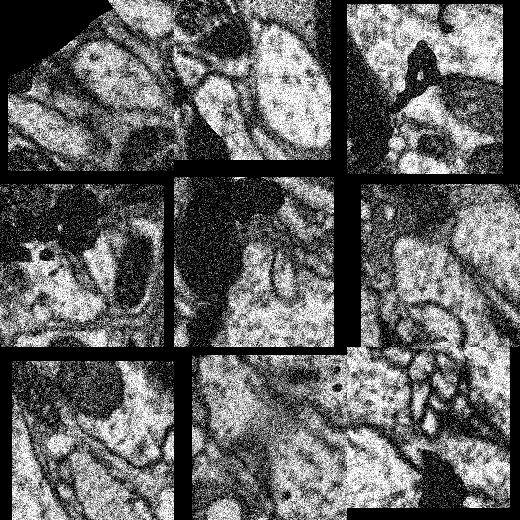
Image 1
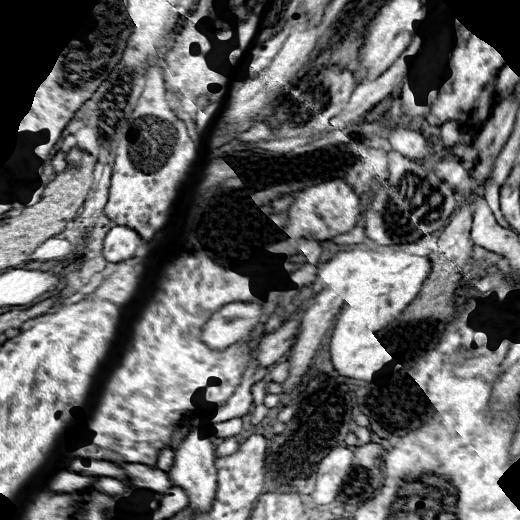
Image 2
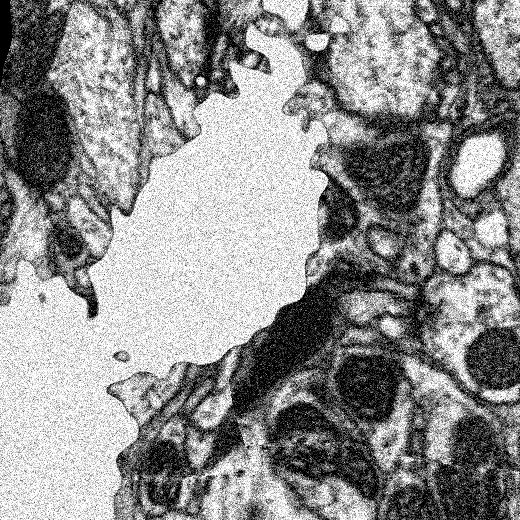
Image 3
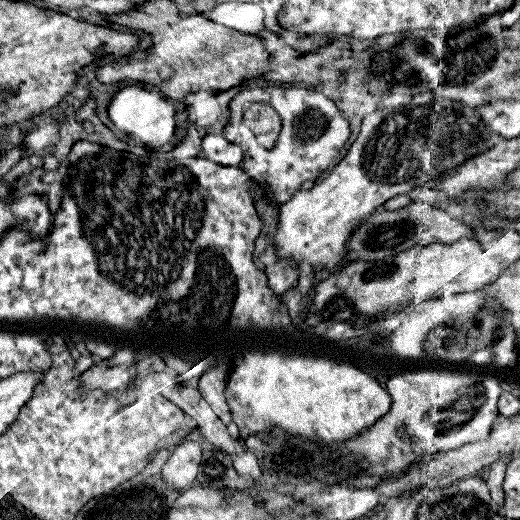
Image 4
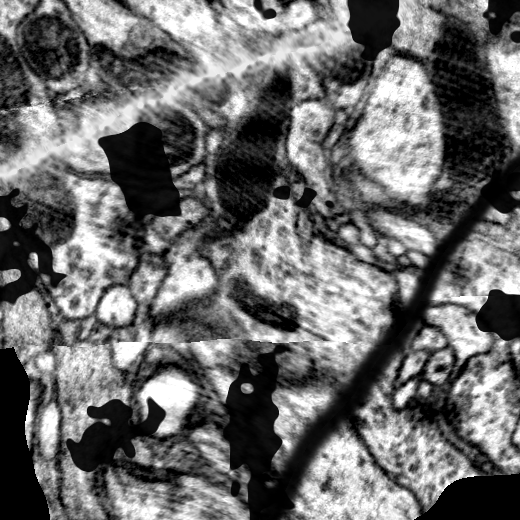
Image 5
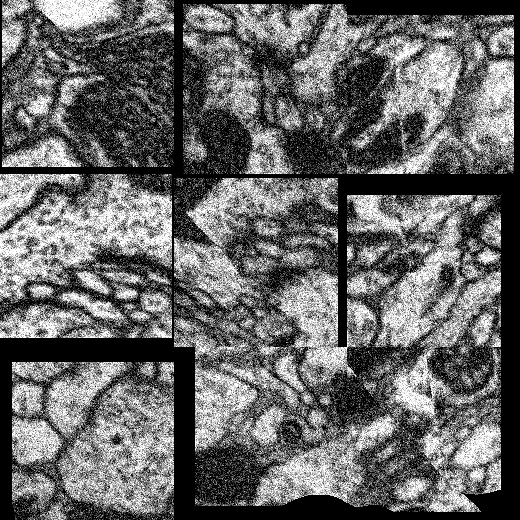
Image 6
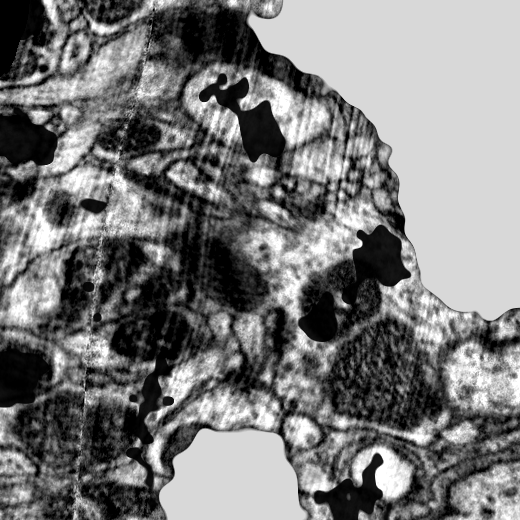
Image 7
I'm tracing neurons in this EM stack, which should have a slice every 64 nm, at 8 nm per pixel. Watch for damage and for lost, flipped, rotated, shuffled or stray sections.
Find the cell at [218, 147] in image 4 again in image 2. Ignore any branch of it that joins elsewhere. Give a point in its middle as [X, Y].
[121, 242]

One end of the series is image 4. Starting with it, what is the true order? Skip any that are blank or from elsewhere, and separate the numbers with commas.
4, 6, 7, 3, 5, 1, 2

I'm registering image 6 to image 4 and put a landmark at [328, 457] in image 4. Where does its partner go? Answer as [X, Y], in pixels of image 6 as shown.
[359, 393]

